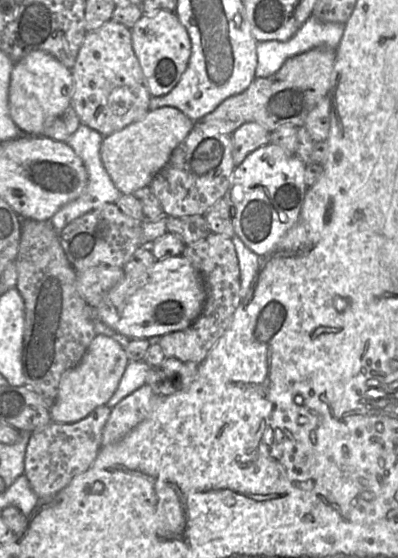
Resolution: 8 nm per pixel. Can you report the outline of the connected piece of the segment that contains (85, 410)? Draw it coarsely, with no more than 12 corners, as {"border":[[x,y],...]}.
{"border":[[97,334],[62,375],[51,421],[75,423],[106,405],[128,363]]}

